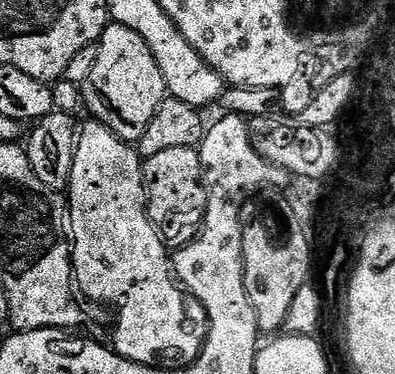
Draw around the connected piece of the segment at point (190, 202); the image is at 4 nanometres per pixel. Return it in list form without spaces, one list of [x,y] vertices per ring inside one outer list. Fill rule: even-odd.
[[[167,148],[165,152],[145,159],[144,181],[146,184],[146,211],[150,213],[152,224],[157,228],[163,242],[181,248],[199,233],[201,224],[206,218],[206,184],[202,169],[201,153],[195,148]]]

